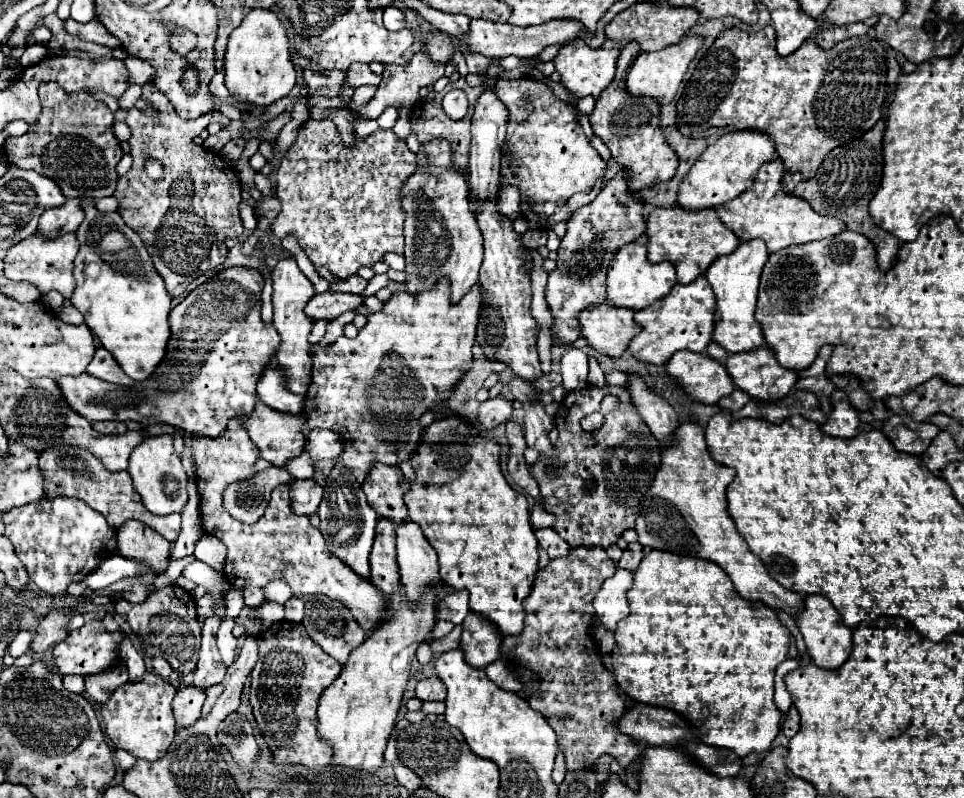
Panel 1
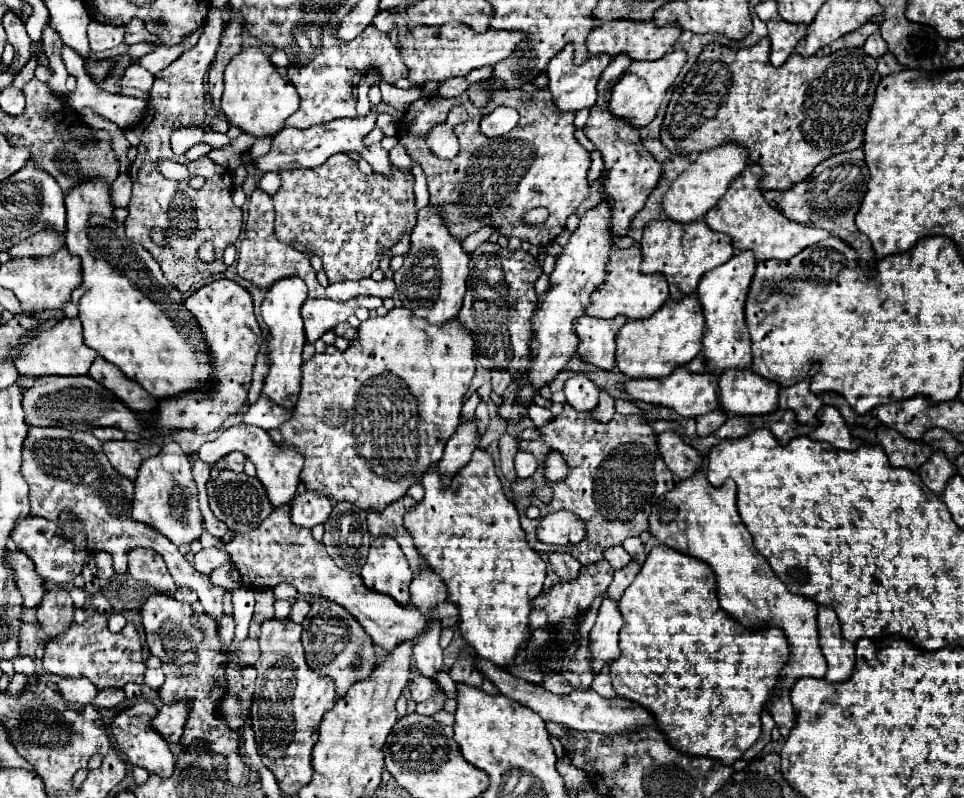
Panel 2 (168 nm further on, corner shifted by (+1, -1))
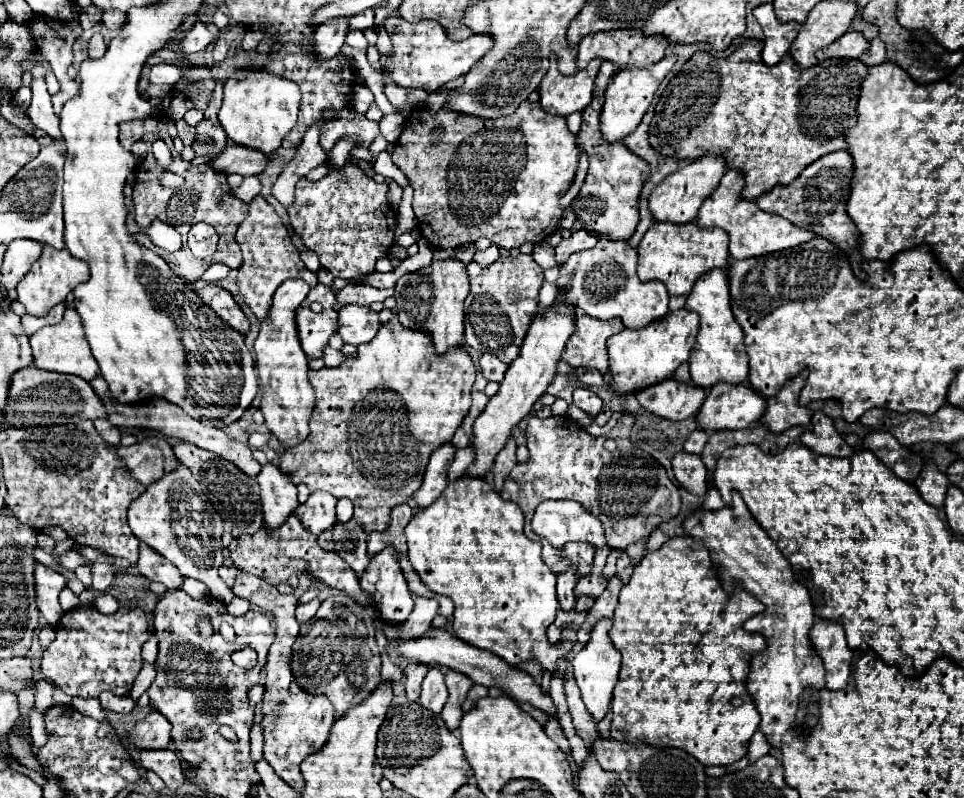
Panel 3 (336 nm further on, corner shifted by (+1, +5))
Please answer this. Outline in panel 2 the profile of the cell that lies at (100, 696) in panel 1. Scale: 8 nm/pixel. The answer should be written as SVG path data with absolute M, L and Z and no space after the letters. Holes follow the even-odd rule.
M105 688L105 690L101 690L101 692L97 694L97 698L93 700L93 704L95 704L97 708L115 708L115 706L119 706L123 700L125 700L123 690L119 690L119 688Z

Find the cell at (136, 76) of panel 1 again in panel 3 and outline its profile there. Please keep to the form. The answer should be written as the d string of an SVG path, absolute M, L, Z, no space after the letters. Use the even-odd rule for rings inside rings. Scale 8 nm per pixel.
M197 22L189 32L185 32L185 38L179 42L179 48L185 54L193 54L205 50L213 42L215 42L215 30Z

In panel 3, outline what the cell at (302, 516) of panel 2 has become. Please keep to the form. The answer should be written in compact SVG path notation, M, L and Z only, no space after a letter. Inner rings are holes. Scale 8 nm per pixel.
M313 492L305 504L297 506L295 516L309 532L321 534L325 530L331 530L337 524L335 504L337 504L335 496L327 492Z

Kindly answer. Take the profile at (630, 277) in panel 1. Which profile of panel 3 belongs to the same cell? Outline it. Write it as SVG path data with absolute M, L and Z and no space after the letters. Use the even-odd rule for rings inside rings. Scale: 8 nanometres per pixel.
M599 238L593 248L571 254L567 264L559 266L557 288L565 290L567 304L579 306L587 316L597 320L621 318L625 328L637 330L669 314L669 294L659 282L639 282L635 266L637 252L627 242Z

